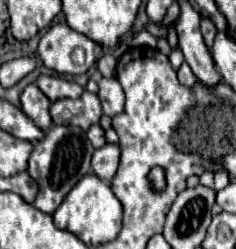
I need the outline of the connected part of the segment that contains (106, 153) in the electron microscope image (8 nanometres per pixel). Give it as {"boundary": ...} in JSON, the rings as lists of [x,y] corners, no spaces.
{"boundary":[[[104,144],[102,148],[94,150],[92,156],[92,170],[104,182],[110,184],[120,162],[120,148],[118,144]]]}

